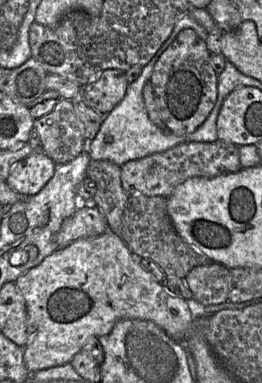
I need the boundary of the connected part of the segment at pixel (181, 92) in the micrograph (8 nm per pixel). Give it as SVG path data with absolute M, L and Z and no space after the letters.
M193 29L179 32L156 62L150 82L154 100L164 126L170 133L184 136L193 133L208 118L218 94L218 74L211 65L211 53Z

